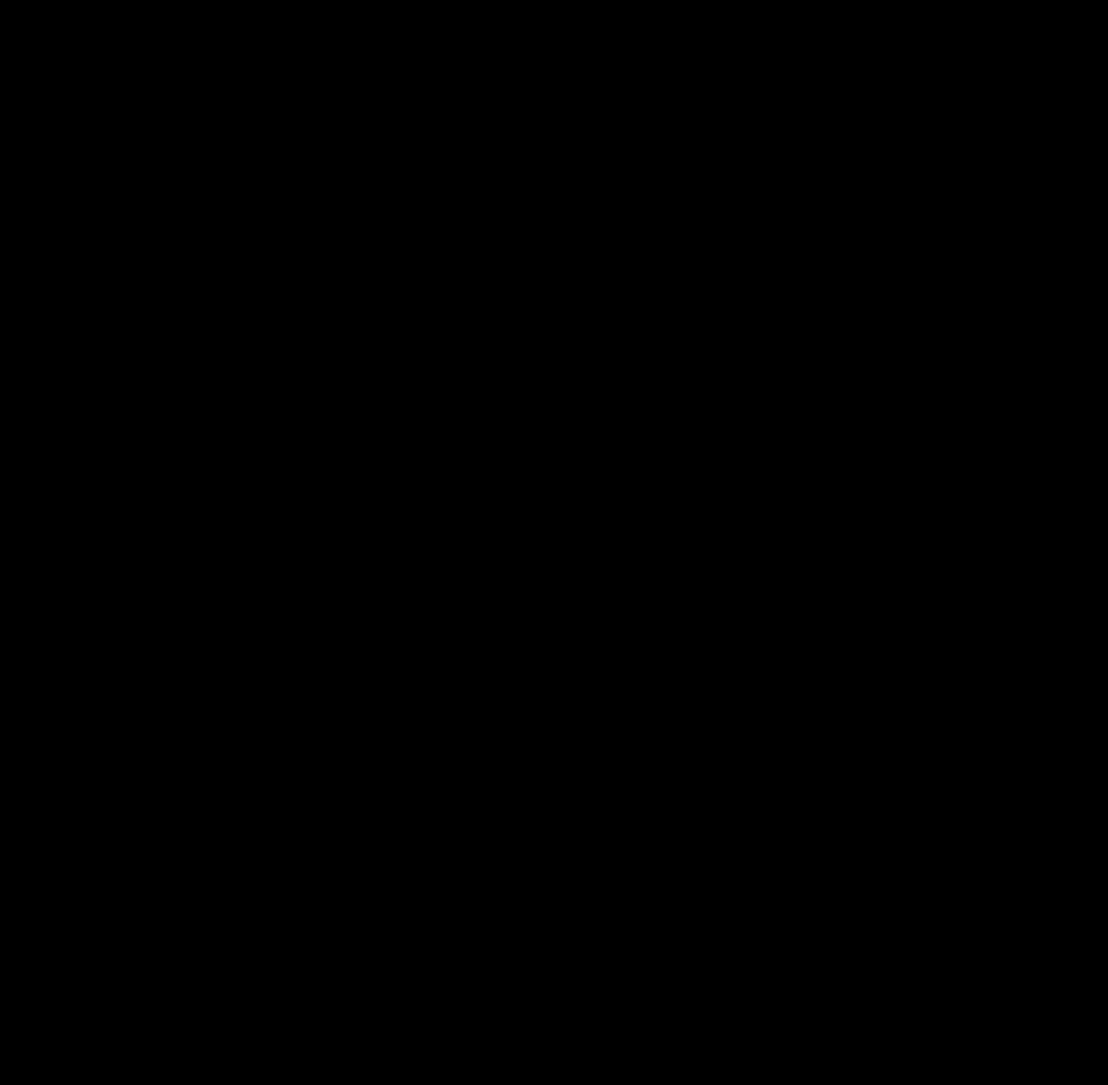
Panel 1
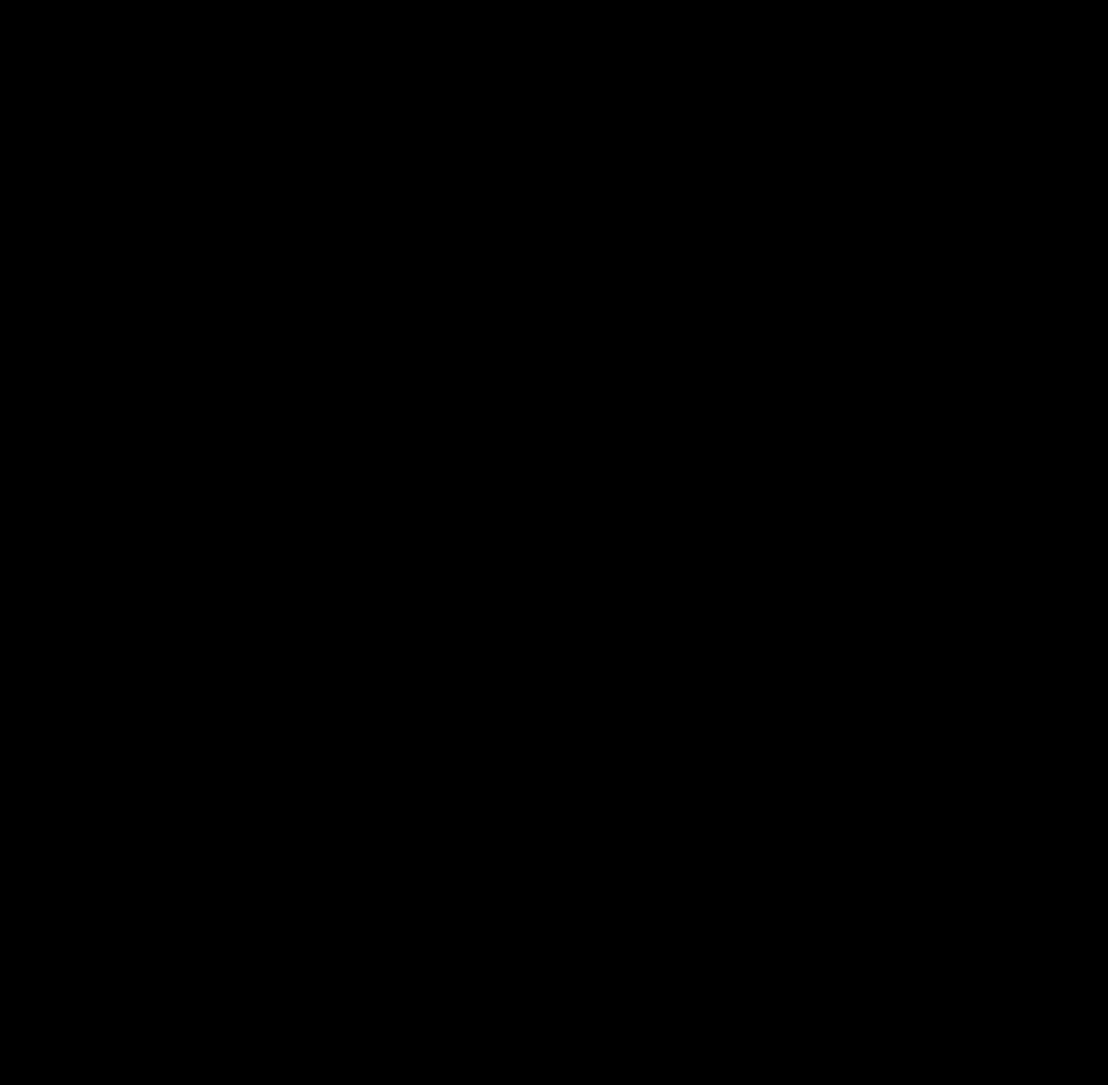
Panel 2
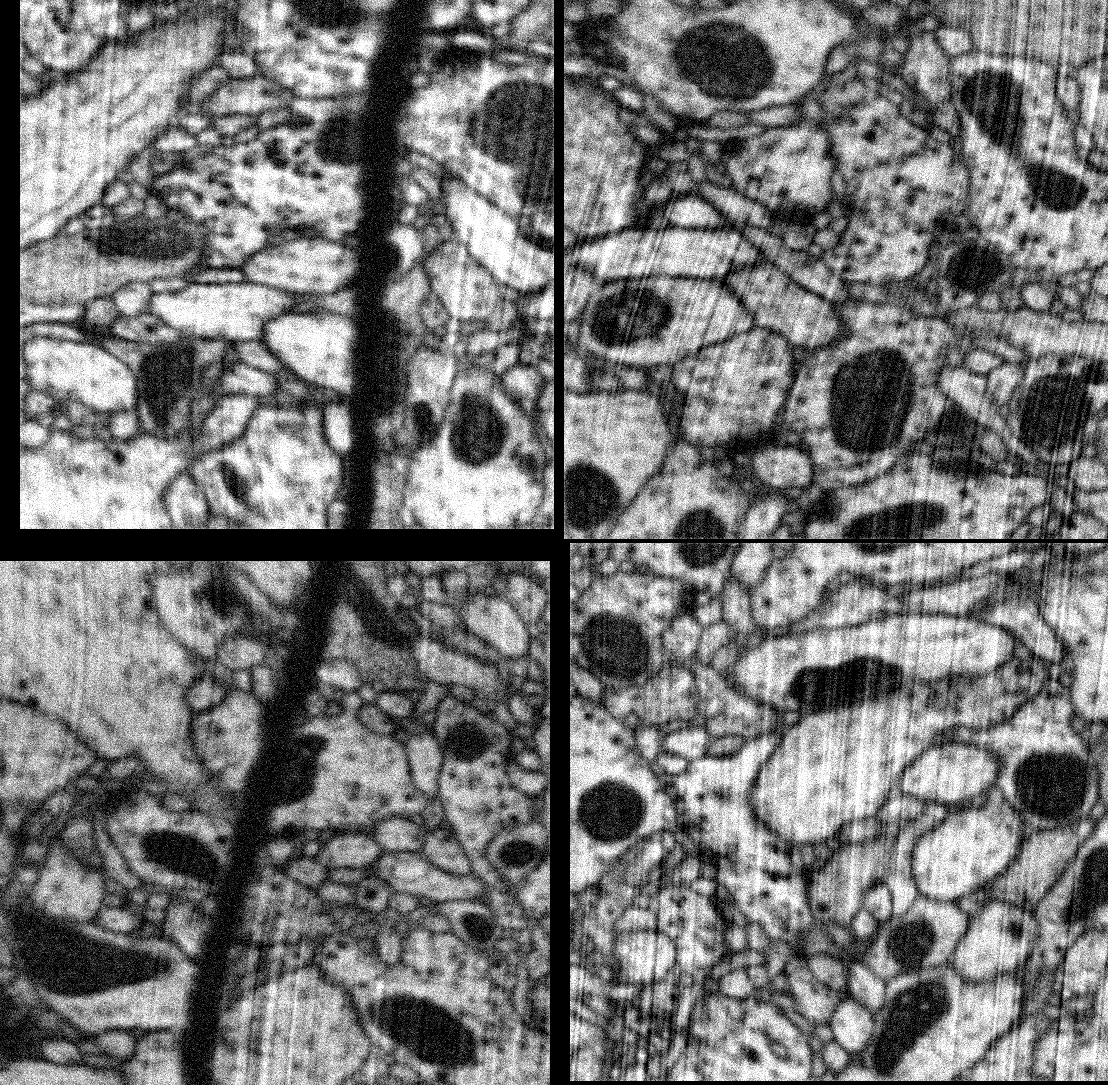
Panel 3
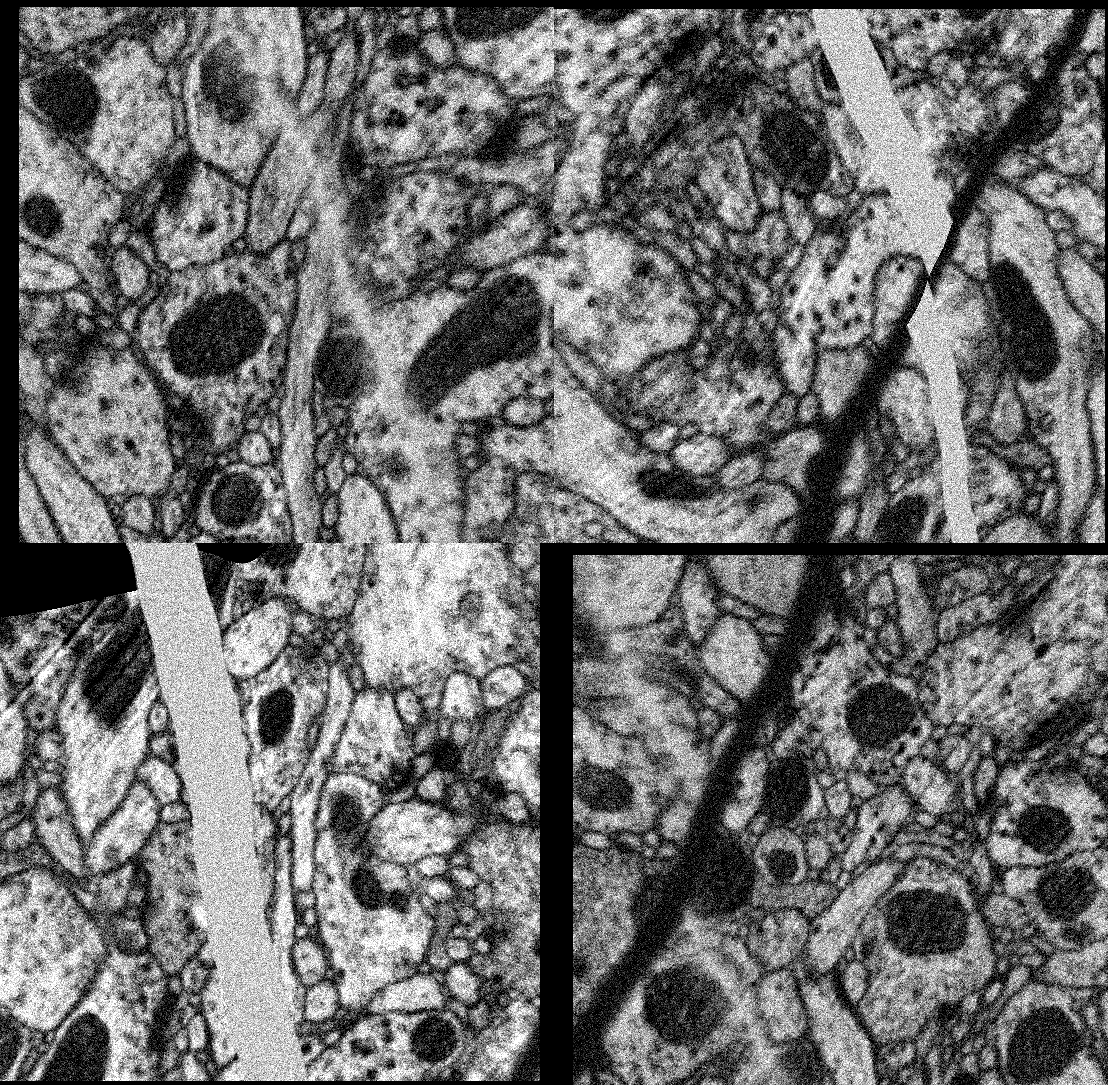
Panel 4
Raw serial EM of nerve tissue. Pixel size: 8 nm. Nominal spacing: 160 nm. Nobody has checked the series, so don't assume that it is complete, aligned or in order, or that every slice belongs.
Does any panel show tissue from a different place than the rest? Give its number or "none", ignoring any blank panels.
none

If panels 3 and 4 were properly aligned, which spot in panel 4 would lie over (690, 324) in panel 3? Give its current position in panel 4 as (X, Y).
(236, 140)

